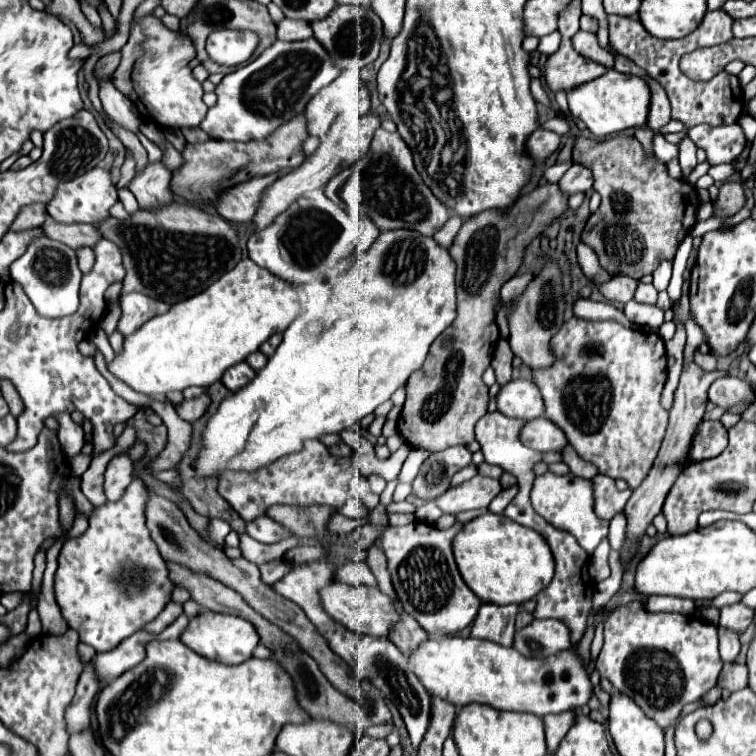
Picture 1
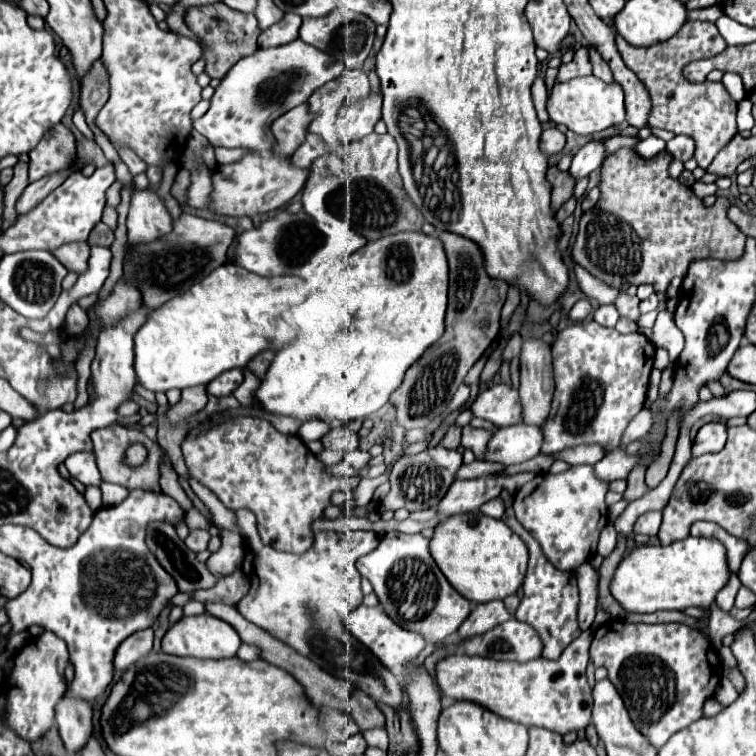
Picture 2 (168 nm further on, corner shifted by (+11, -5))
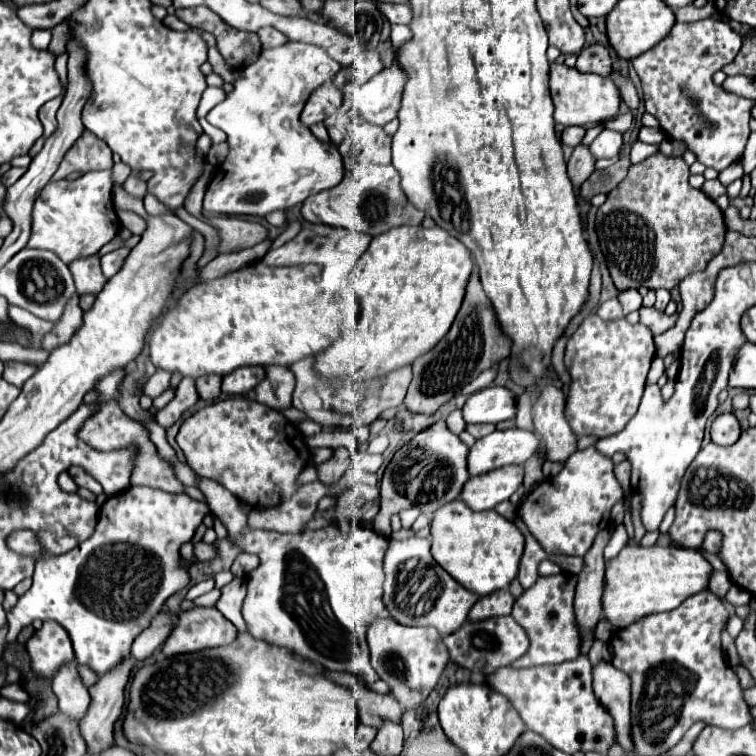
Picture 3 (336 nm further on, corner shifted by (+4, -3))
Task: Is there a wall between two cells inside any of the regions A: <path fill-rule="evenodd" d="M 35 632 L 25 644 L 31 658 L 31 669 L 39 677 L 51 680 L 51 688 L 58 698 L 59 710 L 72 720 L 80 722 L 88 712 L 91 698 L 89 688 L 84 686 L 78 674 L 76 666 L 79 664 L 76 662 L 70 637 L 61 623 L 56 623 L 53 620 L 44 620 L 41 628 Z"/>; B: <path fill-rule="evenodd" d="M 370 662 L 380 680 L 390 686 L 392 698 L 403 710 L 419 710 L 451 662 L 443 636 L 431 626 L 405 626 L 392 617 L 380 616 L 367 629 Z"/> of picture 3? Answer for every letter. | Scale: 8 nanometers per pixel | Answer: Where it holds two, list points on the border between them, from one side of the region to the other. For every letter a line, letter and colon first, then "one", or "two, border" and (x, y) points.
A: two, border (75, 658), (64, 662), (50, 679)
B: one

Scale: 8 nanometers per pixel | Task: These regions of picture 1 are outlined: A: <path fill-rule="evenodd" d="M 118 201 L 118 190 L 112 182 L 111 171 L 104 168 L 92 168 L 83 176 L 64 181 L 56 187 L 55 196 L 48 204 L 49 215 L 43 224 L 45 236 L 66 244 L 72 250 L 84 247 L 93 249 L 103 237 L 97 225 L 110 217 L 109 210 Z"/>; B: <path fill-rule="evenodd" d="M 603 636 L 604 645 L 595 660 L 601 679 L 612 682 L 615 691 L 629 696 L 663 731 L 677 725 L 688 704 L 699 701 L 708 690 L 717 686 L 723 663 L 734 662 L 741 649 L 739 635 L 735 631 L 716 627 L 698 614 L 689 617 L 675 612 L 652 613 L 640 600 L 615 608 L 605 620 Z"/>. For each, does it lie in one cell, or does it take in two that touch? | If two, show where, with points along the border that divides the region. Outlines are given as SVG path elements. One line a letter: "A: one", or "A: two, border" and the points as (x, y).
A: two, border (49, 214), (53, 219), (62, 223), (84, 222), (96, 226)
B: two, border (717, 627), (718, 653), (723, 662)

